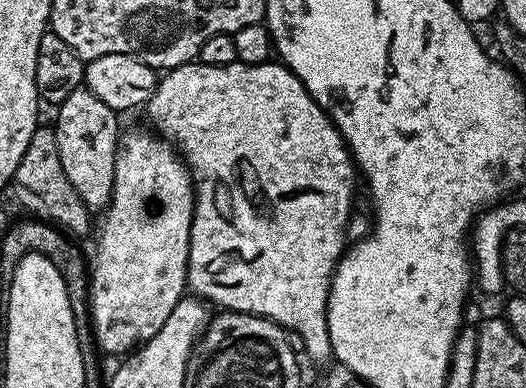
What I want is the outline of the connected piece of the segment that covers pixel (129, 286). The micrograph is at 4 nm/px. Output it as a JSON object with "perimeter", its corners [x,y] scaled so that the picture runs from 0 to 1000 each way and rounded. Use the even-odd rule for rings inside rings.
{"perimeter":[[[238,335],[221,381],[217,487],[205,531],[194,546],[198,567],[186,575],[181,598],[183,649],[175,668],[171,657],[171,809],[192,907],[207,905],[213,915],[234,918],[281,884],[285,869],[293,869],[293,858],[316,838],[316,817],[331,807],[331,786],[352,768],[369,536],[373,495],[365,446],[335,381],[306,363],[295,345]]]}

